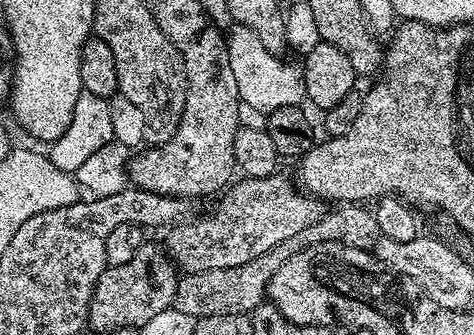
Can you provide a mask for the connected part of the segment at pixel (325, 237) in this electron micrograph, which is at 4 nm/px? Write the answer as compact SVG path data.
M338 205L327 210L316 225L308 225L296 237L288 241L280 241L276 249L268 249L268 253L260 253L256 261L248 261L248 265L236 265L232 269L208 269L183 274L178 281L174 306L179 311L203 319L209 315L240 315L253 312L267 298L270 282L276 269L292 257L292 253L300 253L308 245L317 243L343 243L349 247L373 248L380 238L378 219L366 205Z

